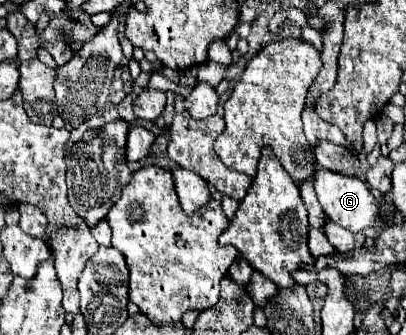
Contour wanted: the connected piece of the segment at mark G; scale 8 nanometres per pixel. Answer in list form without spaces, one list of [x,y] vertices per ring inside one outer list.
[[[317,169],[313,183],[315,183],[319,203],[321,203],[329,221],[333,221],[333,223],[337,223],[353,233],[359,233],[359,231],[373,225],[377,211],[379,211],[377,201],[373,199],[371,191],[367,189],[367,185],[359,177],[345,177],[345,175],[327,171],[327,169]]]

